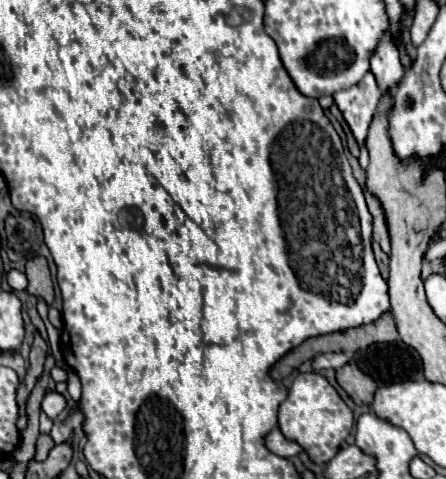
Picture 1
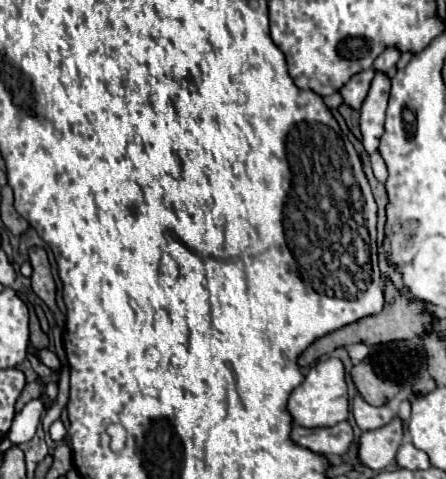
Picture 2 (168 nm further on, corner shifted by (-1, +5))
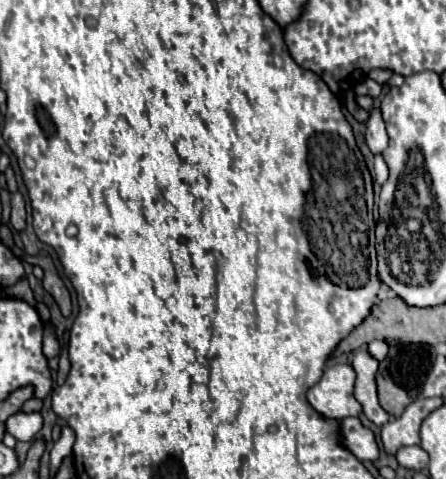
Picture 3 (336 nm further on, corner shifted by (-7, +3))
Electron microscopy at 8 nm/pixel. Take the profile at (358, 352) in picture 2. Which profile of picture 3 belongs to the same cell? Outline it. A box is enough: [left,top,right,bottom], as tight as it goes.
[367,340,387,362]

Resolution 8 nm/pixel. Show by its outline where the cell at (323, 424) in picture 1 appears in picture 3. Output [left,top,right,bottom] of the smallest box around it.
[307,364,361,420]

